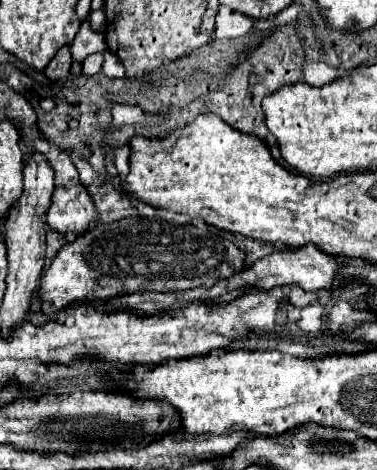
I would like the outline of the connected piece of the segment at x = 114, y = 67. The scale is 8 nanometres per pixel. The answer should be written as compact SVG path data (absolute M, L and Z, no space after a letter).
M103 52L103 56L105 56L105 60L103 60L103 68L101 68L101 72L107 76L107 78L111 78L111 80L115 80L115 78L125 78L125 66L121 64L121 60L115 56L115 54L111 54L111 52Z

